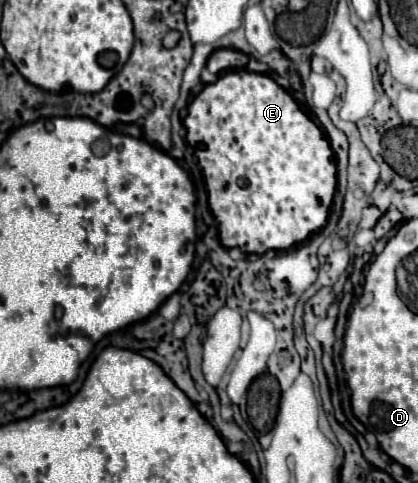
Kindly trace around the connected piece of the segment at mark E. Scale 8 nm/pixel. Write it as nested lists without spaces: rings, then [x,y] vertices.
[[[236,70],[236,72],[222,74],[214,84],[208,84],[192,100],[192,104],[188,106],[188,116],[184,120],[184,126],[188,130],[186,142],[194,148],[194,154],[204,170],[204,180],[206,180],[206,188],[208,188],[208,204],[220,224],[220,242],[226,248],[240,248],[242,252],[248,252],[248,254],[264,254],[266,250],[284,250],[284,248],[290,248],[292,244],[306,240],[312,232],[318,232],[326,224],[332,196],[336,190],[336,156],[334,156],[326,136],[320,132],[320,128],[300,110],[296,100],[282,86],[278,86],[272,78],[268,78],[264,74],[248,72],[248,70]]]

